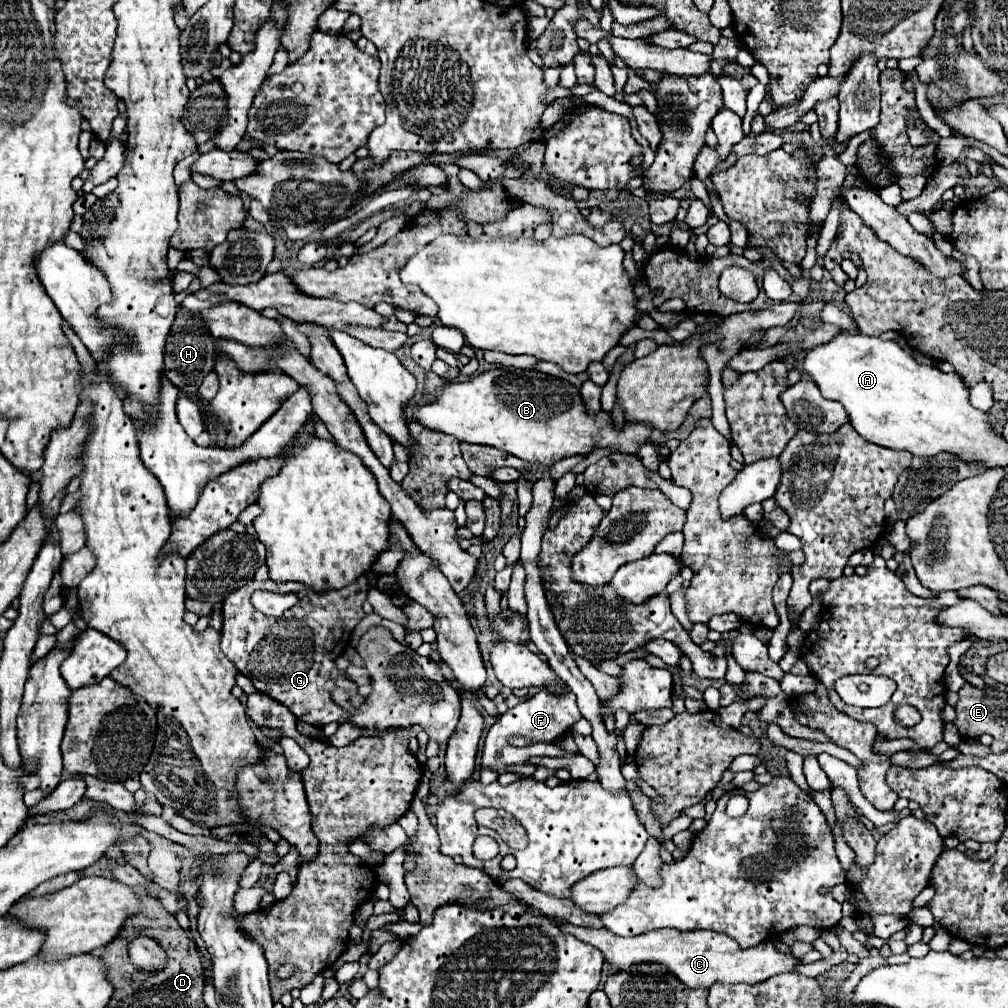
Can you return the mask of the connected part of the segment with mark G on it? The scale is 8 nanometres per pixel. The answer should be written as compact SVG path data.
M263 565L249 585L223 599L221 651L261 693L283 703L297 719L317 727L331 721L345 723L347 711L331 699L331 691L335 687L347 689L355 707L359 707L363 697L357 693L355 683L343 679L343 671L335 669L333 661L347 649L355 625L365 617L363 601L367 599L369 589L365 575L357 577L343 589L329 589L321 593L305 587L303 583L287 581L283 591L295 591L299 595L299 603L287 609L279 619L255 611L247 599L251 591L269 589L269 585L271 577Z

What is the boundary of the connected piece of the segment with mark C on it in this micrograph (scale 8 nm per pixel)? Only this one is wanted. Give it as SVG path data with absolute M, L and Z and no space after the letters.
M557 921L557 923L561 931L571 933L573 937L579 937L581 941L597 947L603 953L605 963L609 963L613 969L627 971L643 963L655 963L655 965L669 969L687 987L709 989L715 983L757 983L773 975L793 971L793 967L799 963L799 959L779 953L771 941L763 941L757 947L741 949L731 937L723 933L715 933L715 931L685 931L683 933L675 929L655 929L655 931L645 931L633 937L619 937L607 927L591 929L591 927L577 927L577 925L563 923L563 921Z

